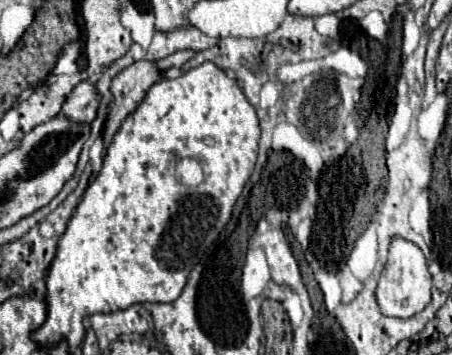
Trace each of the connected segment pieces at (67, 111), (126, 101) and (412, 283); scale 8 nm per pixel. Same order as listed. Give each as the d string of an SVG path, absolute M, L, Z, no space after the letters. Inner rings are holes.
M83 80L65 100L61 114L77 122L93 122L101 104L101 94L91 80Z
M139 60L113 78L111 82L113 108L109 112L107 126L105 126L103 156L107 154L107 148L111 146L113 136L121 128L121 122L141 104L149 88L159 80L163 80L163 70L159 70L157 62L151 62L151 60Z
M393 238L389 248L389 260L379 278L375 294L381 312L393 318L411 318L431 302L431 274L427 270L427 262L419 246L403 238Z

